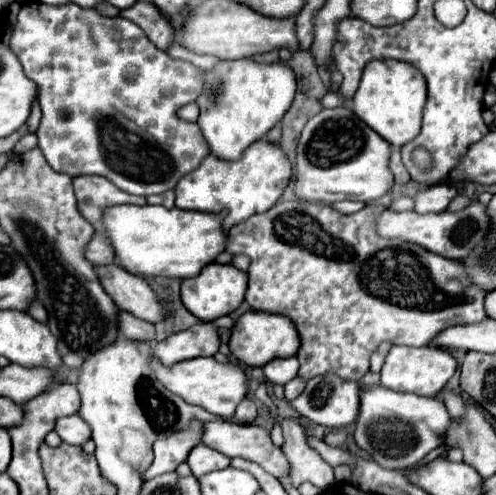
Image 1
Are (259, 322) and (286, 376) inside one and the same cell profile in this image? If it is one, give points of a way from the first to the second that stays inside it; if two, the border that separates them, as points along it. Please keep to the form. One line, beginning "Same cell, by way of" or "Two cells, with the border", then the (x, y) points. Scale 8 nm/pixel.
Two cells, with the border (262, 367), (264, 367), (266, 364), (268, 364), (268, 362), (271, 362), (272, 360), (291, 358), (292, 356), (296, 355)

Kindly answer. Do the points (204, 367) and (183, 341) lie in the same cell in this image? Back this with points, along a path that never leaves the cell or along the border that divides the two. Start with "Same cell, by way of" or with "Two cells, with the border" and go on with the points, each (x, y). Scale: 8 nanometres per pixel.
Two cells, with the border (153, 353), (161, 362), (161, 365), (166, 366), (176, 365), (178, 362), (188, 361), (192, 358), (210, 356), (214, 357)

